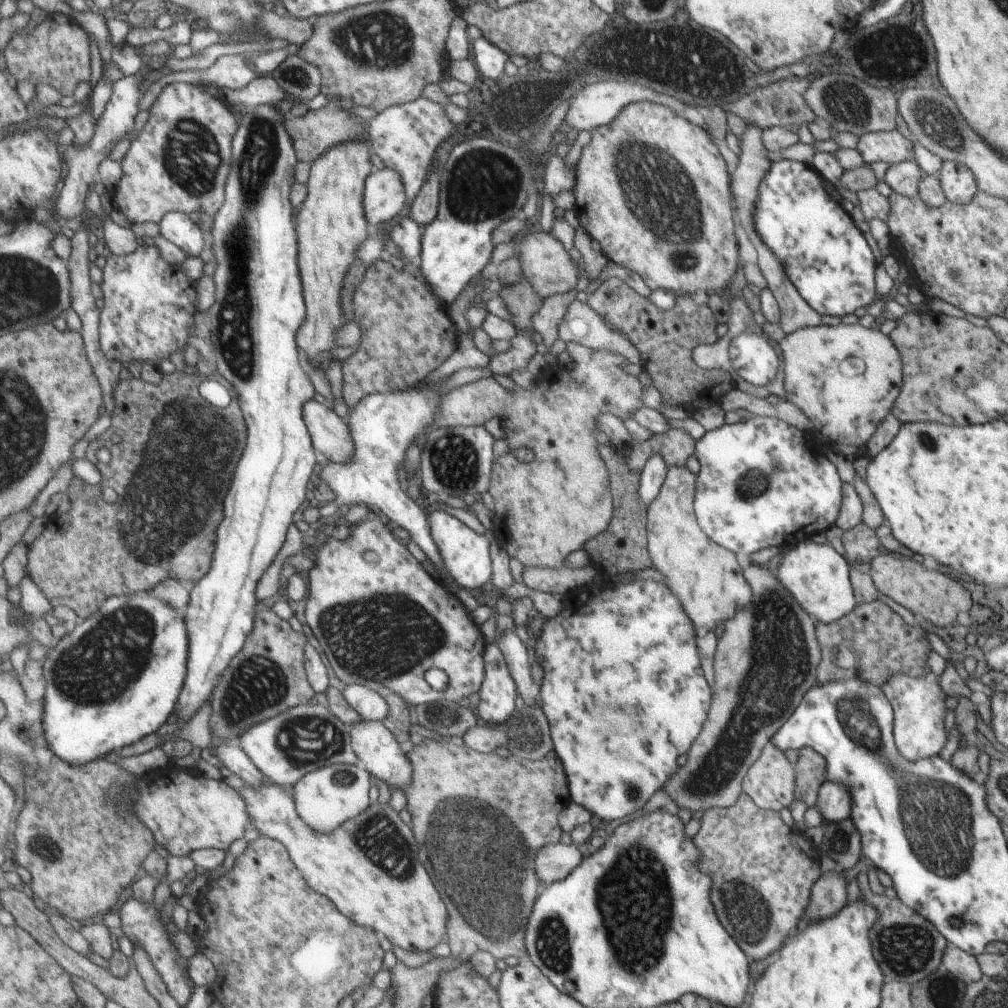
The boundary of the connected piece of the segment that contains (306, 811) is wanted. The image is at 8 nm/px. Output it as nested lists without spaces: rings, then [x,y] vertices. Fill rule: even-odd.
[[[336,764],[314,767],[294,785],[293,798],[298,813],[316,831],[334,833],[349,818],[363,812],[371,803],[368,790],[371,786],[369,772],[360,764]]]

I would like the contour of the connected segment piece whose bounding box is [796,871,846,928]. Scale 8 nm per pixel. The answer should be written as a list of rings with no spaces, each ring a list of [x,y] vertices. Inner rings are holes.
[[[829,872],[819,878],[811,890],[810,900],[803,910],[796,928],[803,928],[807,923],[822,921],[835,916],[846,904],[845,882],[839,876],[842,872]]]

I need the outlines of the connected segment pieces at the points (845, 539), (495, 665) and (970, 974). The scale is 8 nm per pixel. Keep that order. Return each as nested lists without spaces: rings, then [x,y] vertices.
[[[861,522],[843,531],[840,540],[843,545],[843,558],[846,558],[855,570],[867,573],[875,552],[881,550],[875,531]]]
[[[493,643],[486,646],[483,658],[485,672],[477,690],[477,710],[479,716],[490,725],[503,724],[501,720],[505,720],[515,710],[517,684],[513,684],[513,676],[506,666],[505,658]]]
[[[948,944],[944,948],[941,964],[954,977],[961,979],[964,983],[978,981],[983,976],[976,958],[953,944]]]

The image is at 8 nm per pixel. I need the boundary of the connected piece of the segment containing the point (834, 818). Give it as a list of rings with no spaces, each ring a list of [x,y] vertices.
[[[823,782],[818,792],[817,801],[813,807],[818,810],[821,820],[836,823],[850,816],[851,798],[843,785]]]

